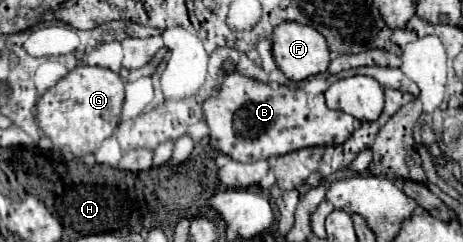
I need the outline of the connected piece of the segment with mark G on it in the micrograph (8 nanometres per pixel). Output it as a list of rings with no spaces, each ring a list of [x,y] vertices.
[[[80,64],[70,70],[58,84],[48,88],[36,104],[36,120],[40,130],[62,152],[74,156],[92,154],[100,144],[110,138],[118,126],[118,118],[124,104],[124,80],[102,66]]]

